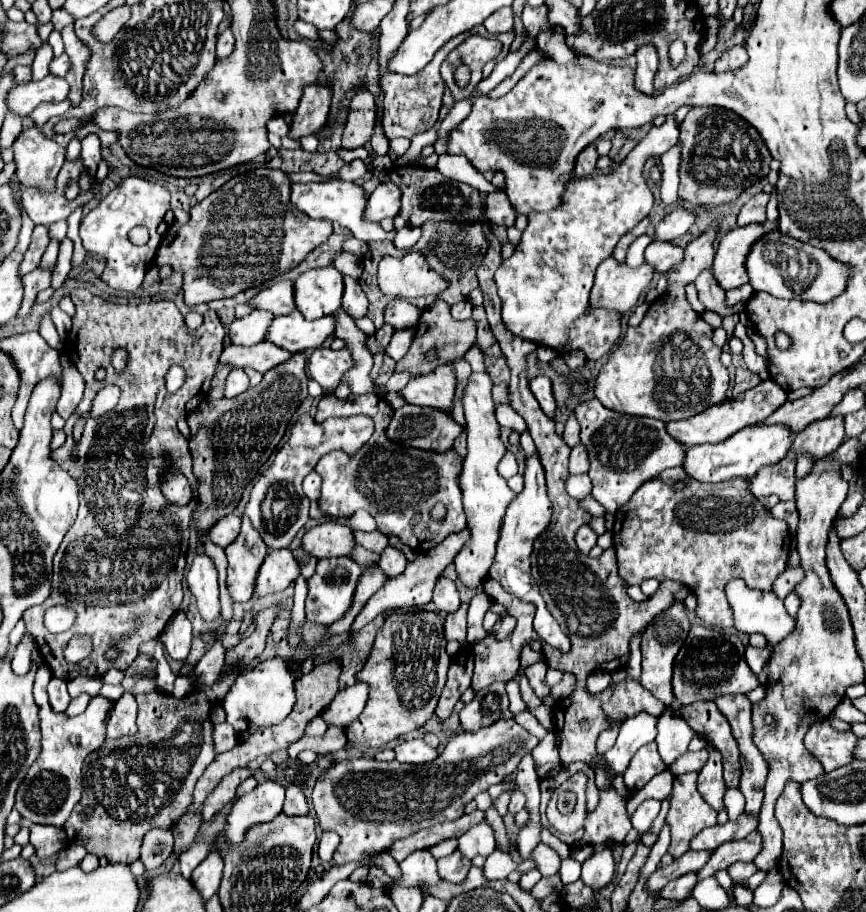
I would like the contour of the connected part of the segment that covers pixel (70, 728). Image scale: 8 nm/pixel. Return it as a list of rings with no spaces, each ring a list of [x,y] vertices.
[[[40,665],[36,671],[36,681],[34,681],[34,699],[36,699],[36,705],[40,707],[40,727],[42,727],[40,771],[34,773],[38,777],[26,777],[20,783],[16,793],[16,809],[30,823],[44,821],[44,825],[62,827],[82,795],[84,759],[88,753],[98,749],[106,739],[106,721],[110,717],[114,703],[104,697],[94,697],[82,715],[70,717],[66,713],[56,713],[50,707],[48,693],[46,693],[46,685],[50,679],[52,679],[52,673],[48,671],[48,667]]]

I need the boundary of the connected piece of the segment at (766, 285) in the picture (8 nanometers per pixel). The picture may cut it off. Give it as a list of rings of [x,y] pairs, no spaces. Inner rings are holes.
[[[770,231],[760,237],[746,259],[746,271],[754,291],[766,291],[782,299],[808,299],[808,301],[828,301],[840,295],[848,281],[848,269],[830,259],[822,249],[814,249],[808,243],[800,243],[780,231]],[[788,281],[788,283],[786,283]]]

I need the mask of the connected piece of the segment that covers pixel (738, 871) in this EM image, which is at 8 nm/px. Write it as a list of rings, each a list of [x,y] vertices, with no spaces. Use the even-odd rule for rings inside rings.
[[[734,863],[732,867],[728,867],[728,873],[734,881],[742,881],[742,879],[758,873],[758,867],[754,863]]]

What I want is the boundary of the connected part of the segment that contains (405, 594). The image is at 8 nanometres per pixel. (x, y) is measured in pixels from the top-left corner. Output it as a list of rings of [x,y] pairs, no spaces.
[[[464,527],[462,531],[456,531],[456,533],[448,535],[436,547],[432,547],[432,549],[416,555],[416,559],[406,565],[406,569],[402,571],[402,575],[398,575],[396,579],[386,581],[384,587],[364,605],[364,609],[354,619],[352,631],[362,629],[366,623],[370,623],[376,615],[380,615],[384,611],[390,611],[390,609],[412,609],[412,607],[422,607],[422,605],[430,603],[432,601],[432,591],[434,591],[434,585],[436,585],[436,579],[440,579],[442,571],[454,561],[454,557],[458,555],[460,547],[468,541],[468,535],[470,535],[470,531],[468,531],[468,527]]]

